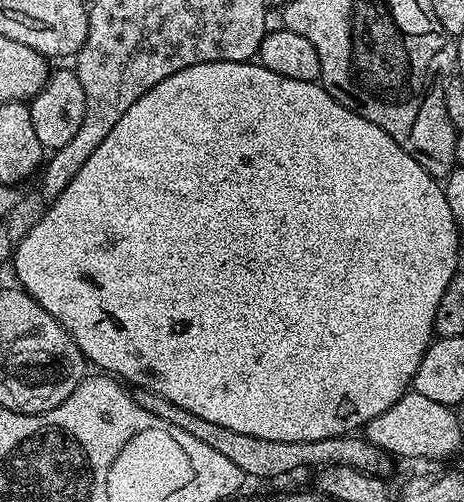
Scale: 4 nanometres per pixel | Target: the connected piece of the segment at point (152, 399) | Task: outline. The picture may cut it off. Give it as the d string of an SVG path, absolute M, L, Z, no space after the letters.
M144 387L135 388L131 392L131 397L142 409L146 409L146 413L154 413L154 417L162 417L162 421L178 425L178 429L190 433L190 437L198 437L198 441L210 445L210 449L222 453L222 457L228 458L233 465L238 465L238 469L242 469L242 473L249 480L276 479L279 475L288 475L291 471L298 470L299 467L312 467L311 469L349 467L366 475L391 476L393 456L387 455L363 437L352 439L356 437L339 435L322 441L266 441L266 437L250 437L246 433L237 433L234 429L225 429L223 425L214 425L203 417L197 417L195 413L186 413L186 409L178 409L174 401Z

